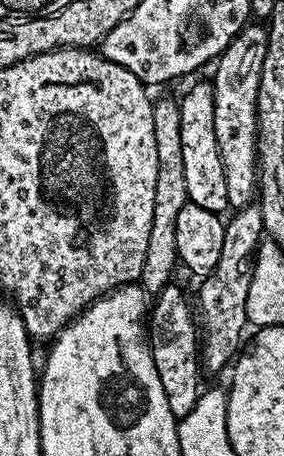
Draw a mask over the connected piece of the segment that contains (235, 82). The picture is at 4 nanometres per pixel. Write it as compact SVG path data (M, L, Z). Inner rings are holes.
M249 25L236 34L236 38L230 41L230 45L221 53L219 59L215 60L216 76L210 79L214 89L214 137L218 137L218 153L222 157L222 173L226 173L226 197L229 208L239 209L247 207L249 203L257 198L256 183L256 102L258 101L258 77L262 73L262 61L266 58L266 41L268 40L268 28L264 25Z

